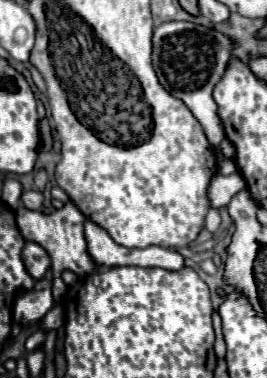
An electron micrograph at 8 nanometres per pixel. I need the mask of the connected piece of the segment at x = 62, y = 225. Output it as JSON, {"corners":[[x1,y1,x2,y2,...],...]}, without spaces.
{"corners":[[64,202,62,208,50,212,50,214,44,214,40,210,28,210,24,206,20,206,16,210,16,224,18,224,18,230,22,234,22,238,26,242,36,242,40,244,48,256,51,258,51,273,52,273,52,295,56,302,63,299,67,292,67,285,64,284,61,274,62,270,72,270,74,274,78,274,80,278,82,276,88,276,96,270,94,262,90,260,88,256,88,250,86,250,86,240,82,238,82,232,84,232,84,214,78,210,78,206,74,202]]}

